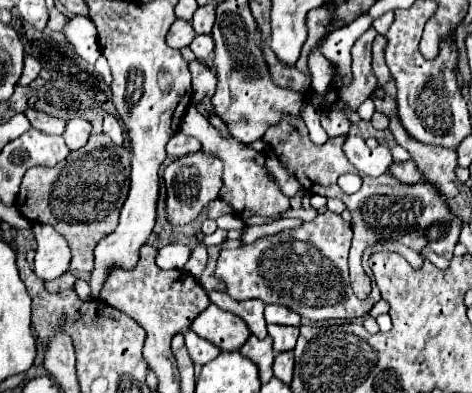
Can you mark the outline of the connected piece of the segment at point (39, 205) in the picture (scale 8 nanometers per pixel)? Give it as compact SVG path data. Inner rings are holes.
M92 135L90 141L68 155L62 163L56 167L32 167L26 171L22 185L20 185L20 203L16 199L16 209L20 207L20 213L32 221L32 223L46 223L56 229L58 235L62 235L72 251L70 269L74 271L92 271L94 259L92 251L98 245L98 241L106 235L110 235L116 229L120 207L124 205L124 199L128 195L130 187L130 151L122 145L114 145L106 135Z

